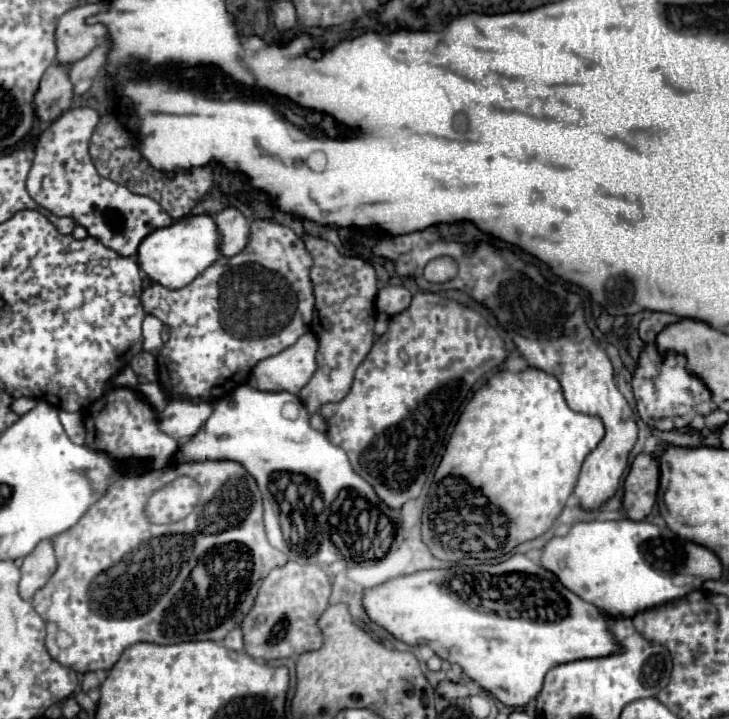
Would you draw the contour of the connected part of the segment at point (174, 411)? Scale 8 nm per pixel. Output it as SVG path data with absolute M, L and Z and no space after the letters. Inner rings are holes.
M188 396L174 398L168 404L168 416L160 420L160 430L178 442L192 438L212 414L214 404L210 400L190 400Z

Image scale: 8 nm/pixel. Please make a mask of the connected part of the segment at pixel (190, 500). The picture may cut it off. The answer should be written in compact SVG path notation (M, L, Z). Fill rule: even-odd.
M180 476L150 496L146 516L154 524L182 520L194 510L198 496L200 496L198 482L190 476Z

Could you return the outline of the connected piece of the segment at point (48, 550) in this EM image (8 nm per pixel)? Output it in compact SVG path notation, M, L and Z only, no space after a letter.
M44 540L40 542L22 562L20 566L20 596L24 600L30 600L36 590L40 590L48 578L52 578L52 574L56 572L56 554L54 554L54 546L52 540Z

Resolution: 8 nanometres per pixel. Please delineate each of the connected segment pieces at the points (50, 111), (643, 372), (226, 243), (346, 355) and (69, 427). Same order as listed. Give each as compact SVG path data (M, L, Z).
M52 64L40 82L40 88L34 96L36 100L36 114L44 122L56 120L62 112L72 106L74 86L68 78L70 64Z
M652 312L650 318L644 318L640 322L638 334L644 342L644 348L640 352L638 368L634 370L632 378L632 390L638 404L638 414L644 422L648 422L652 428L658 430L678 430L688 426L696 416L706 416L712 412L712 394L704 386L702 378L696 378L696 374L690 374L686 368L686 358L682 354L676 354L674 350L668 350L666 354L660 354L656 350L656 330L666 328L668 324L680 322L680 316L666 314L666 312Z
M226 206L220 214L216 214L216 224L222 234L220 252L224 256L234 256L246 248L250 240L250 222L238 208Z
M304 234L302 240L314 260L310 270L310 280L316 296L316 320L312 324L312 330L318 336L320 350L316 356L318 370L298 396L304 402L306 410L314 414L322 404L340 402L348 394L358 364L370 352L374 342L374 298L378 286L374 268L362 258L340 256L334 244L312 234Z
M60 412L60 424L64 426L68 438L70 438L74 444L84 444L86 430L84 430L80 412L74 412L74 414L72 414L72 412Z

